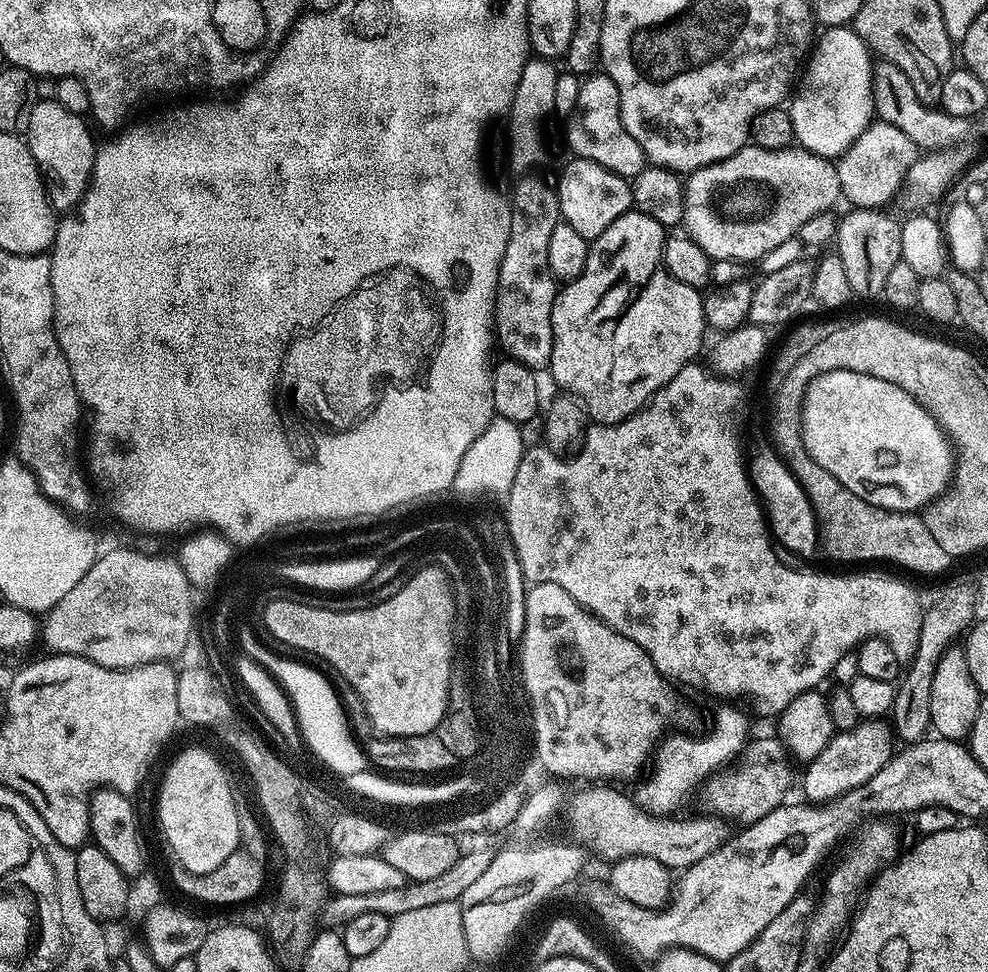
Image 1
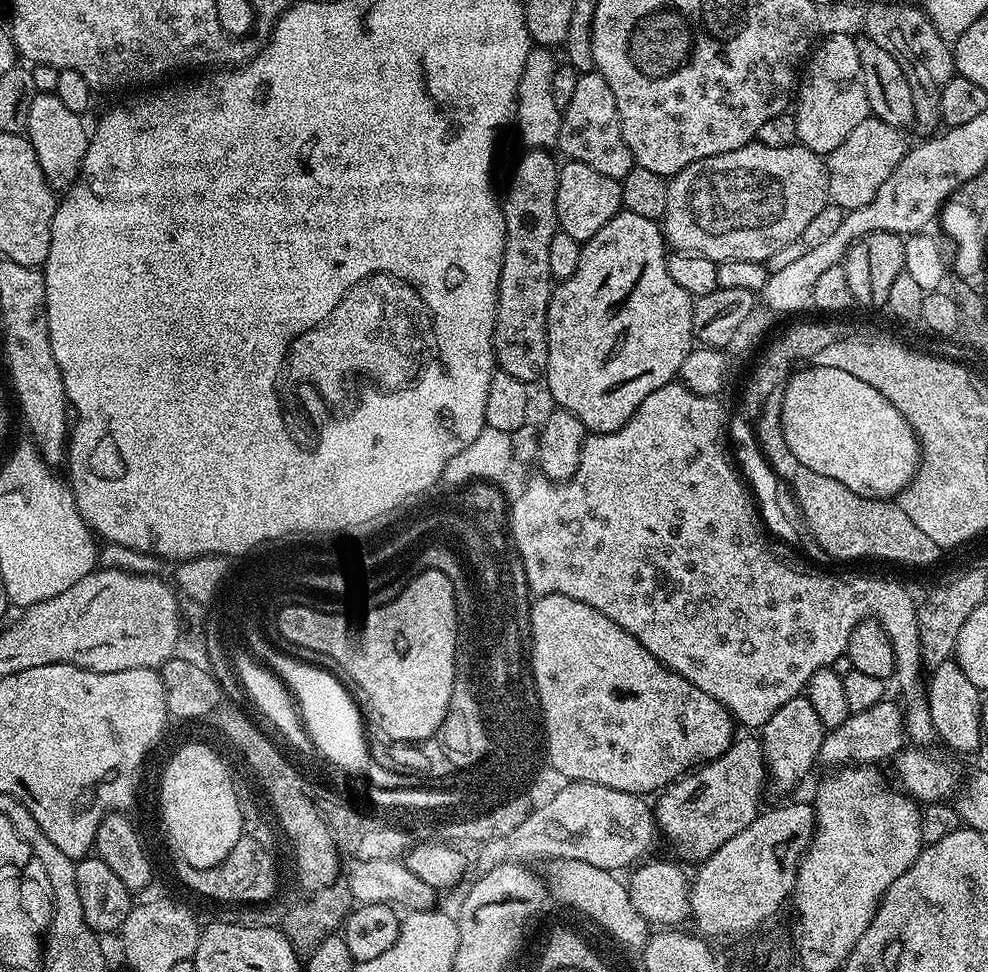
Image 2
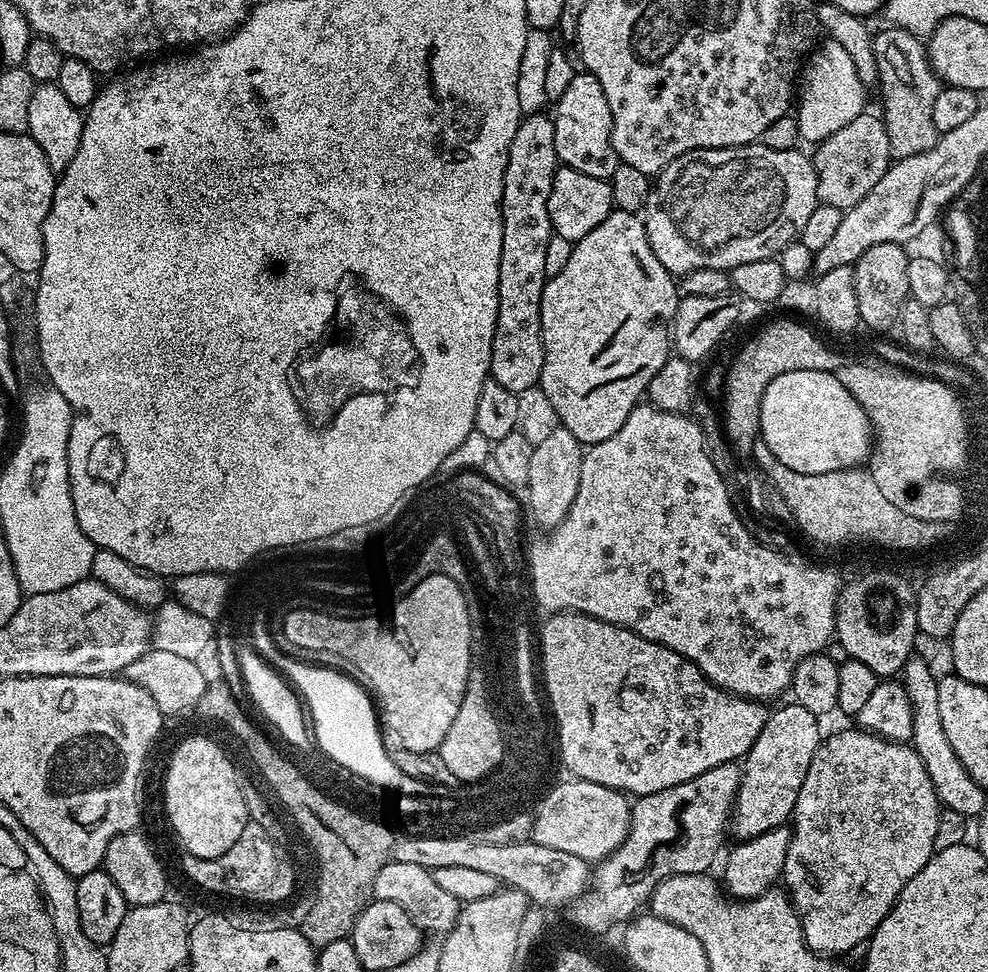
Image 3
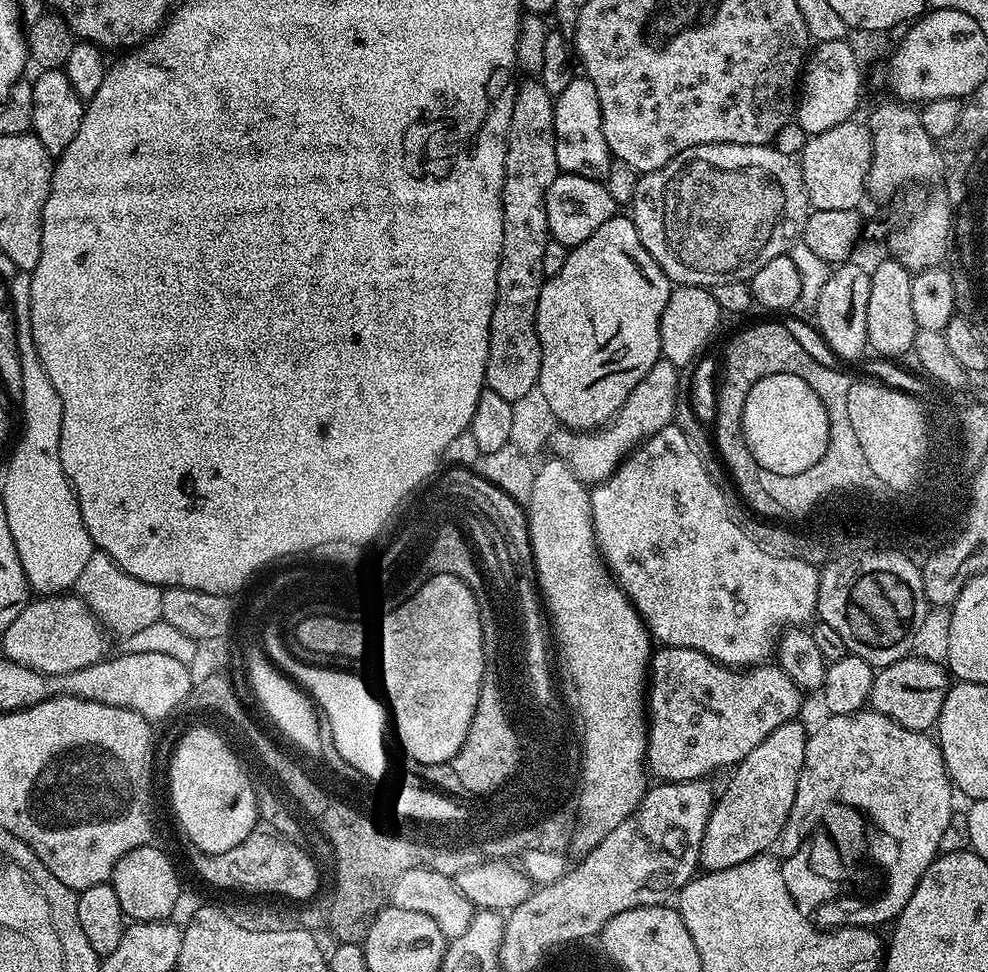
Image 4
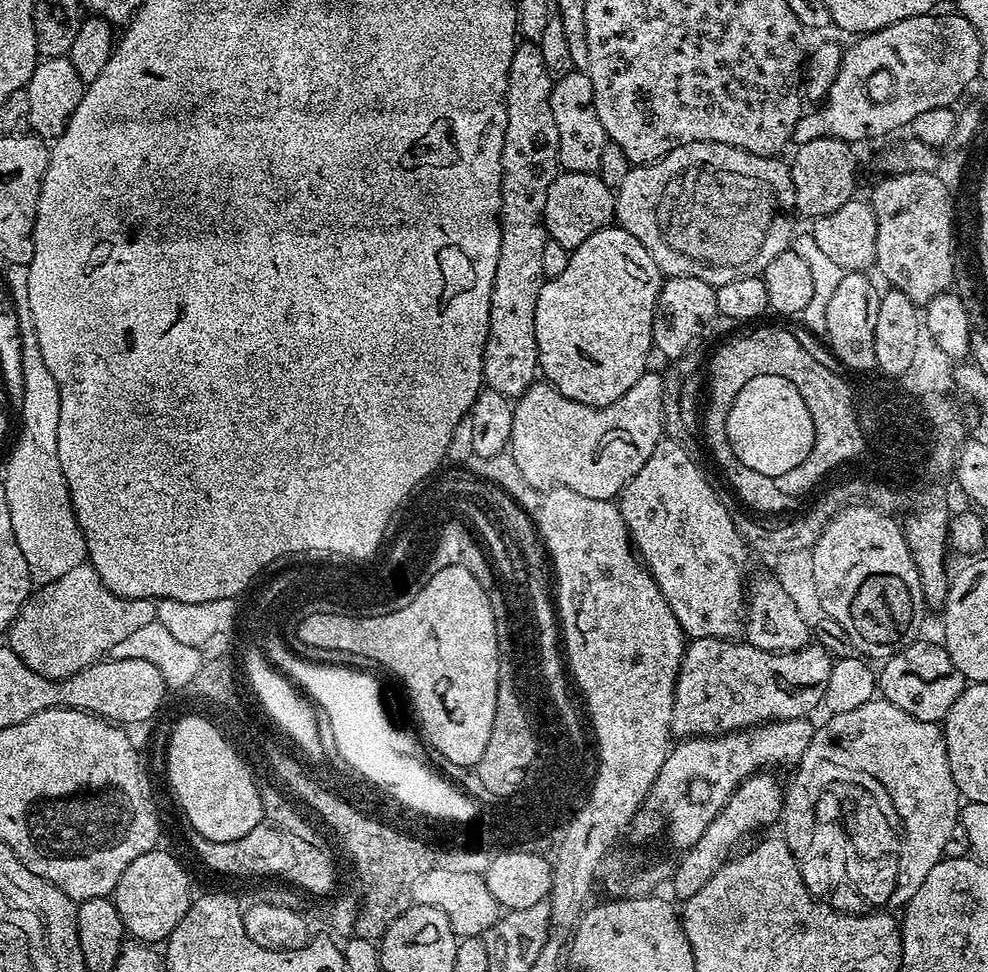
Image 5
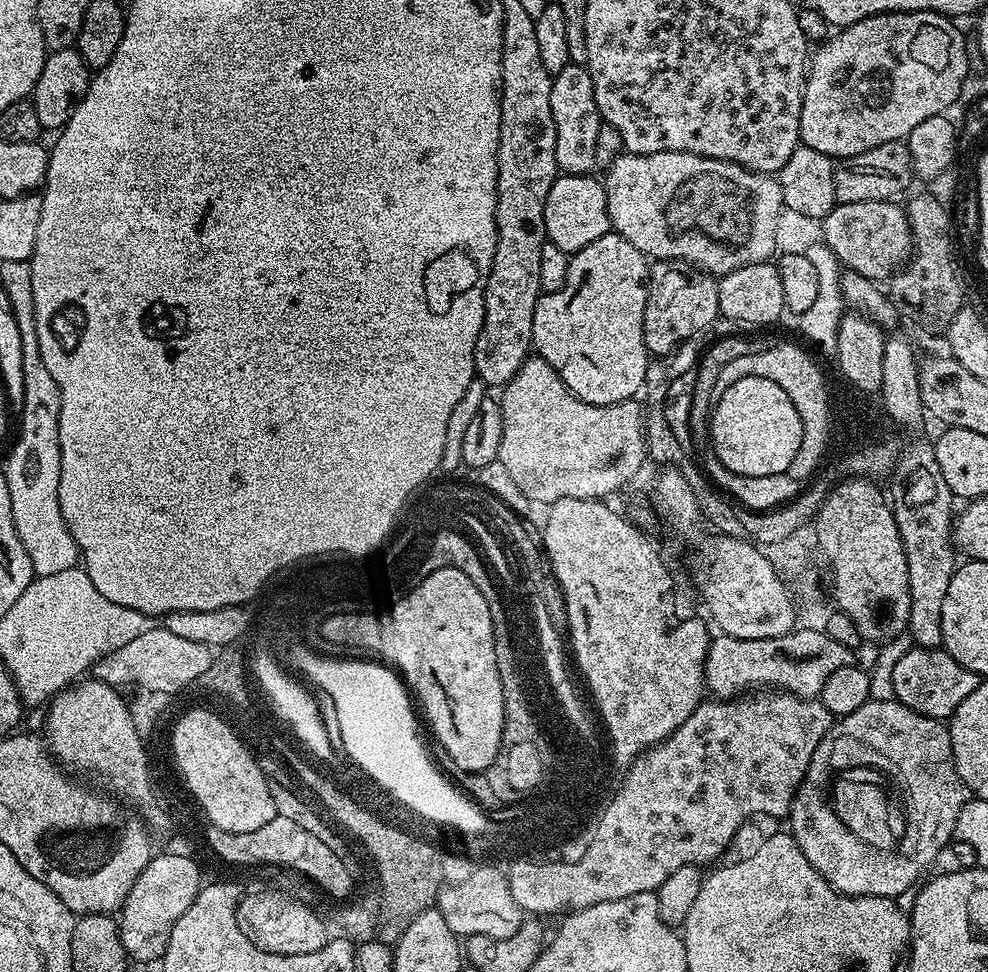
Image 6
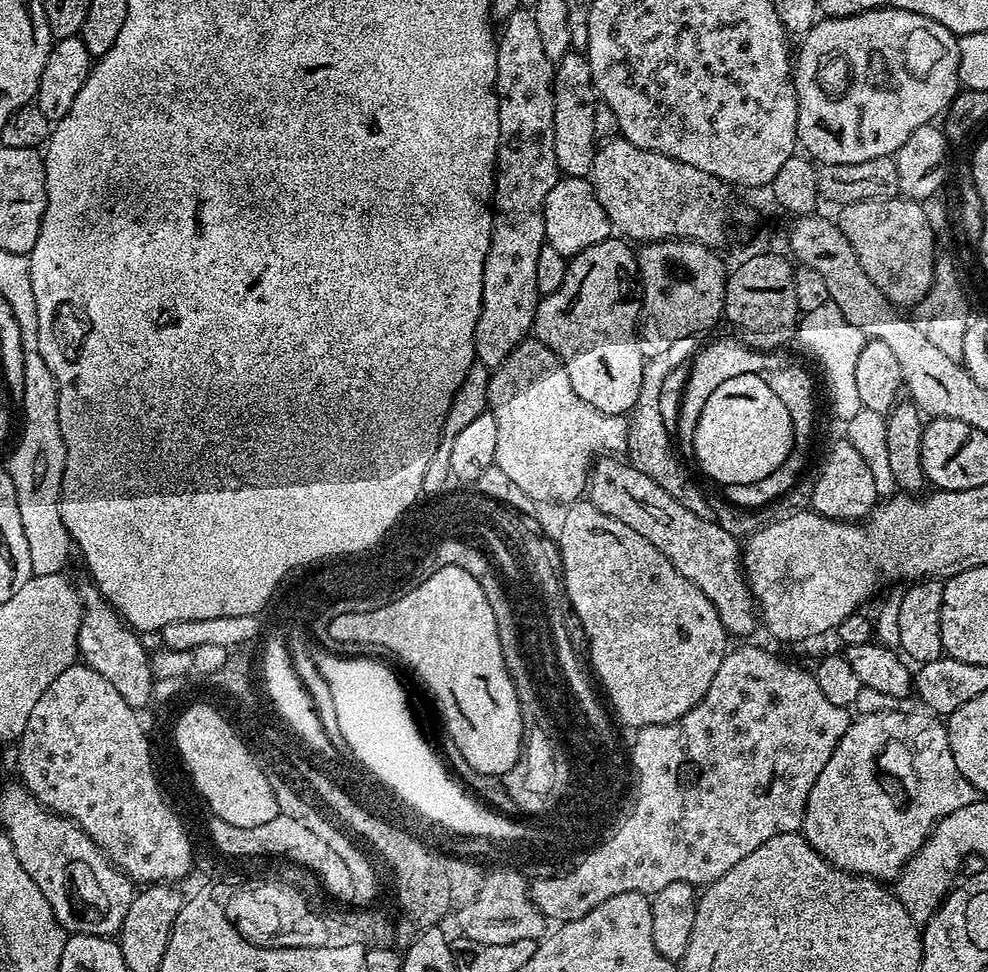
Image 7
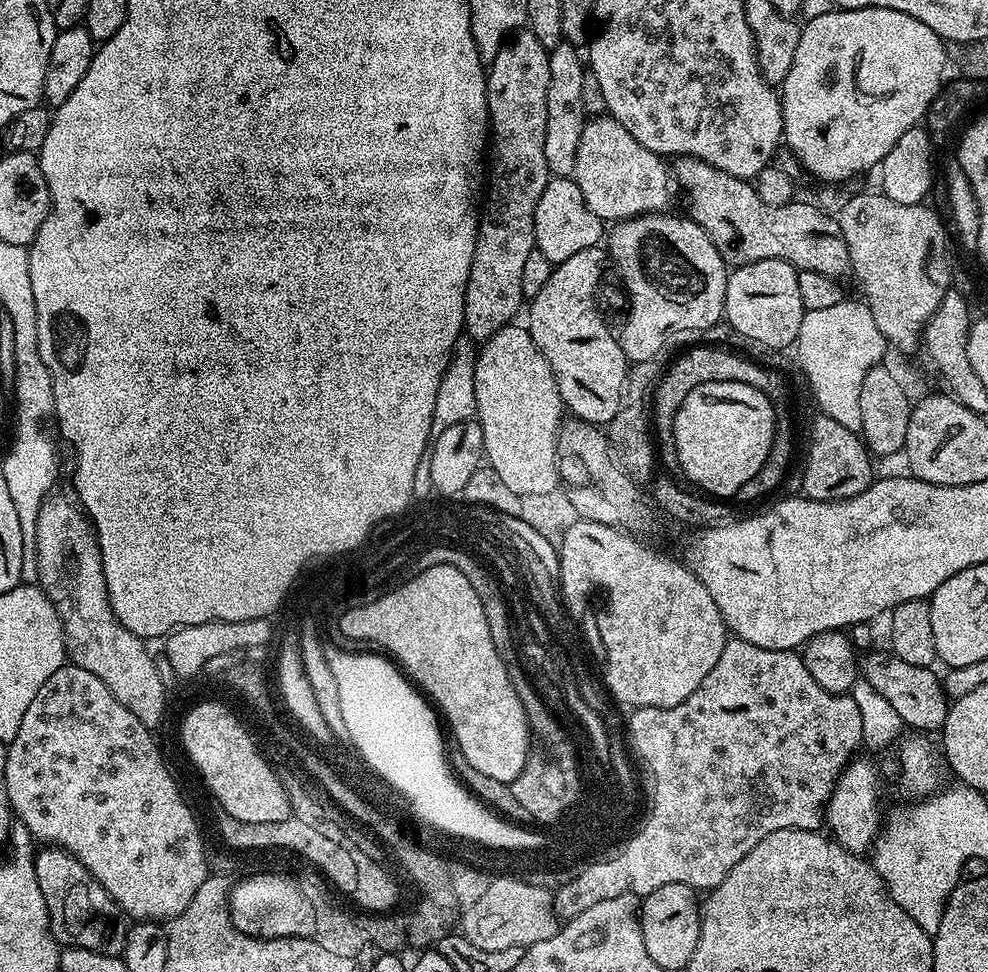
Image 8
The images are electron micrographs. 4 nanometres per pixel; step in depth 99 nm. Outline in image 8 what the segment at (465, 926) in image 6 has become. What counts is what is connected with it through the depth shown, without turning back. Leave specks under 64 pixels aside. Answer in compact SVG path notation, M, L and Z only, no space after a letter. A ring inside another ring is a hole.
M503 879L489 889L488 895L469 913L468 934L465 938L481 950L507 950L509 946L525 949L534 942L546 942L562 920L556 914L554 896L549 889L527 888L523 883Z

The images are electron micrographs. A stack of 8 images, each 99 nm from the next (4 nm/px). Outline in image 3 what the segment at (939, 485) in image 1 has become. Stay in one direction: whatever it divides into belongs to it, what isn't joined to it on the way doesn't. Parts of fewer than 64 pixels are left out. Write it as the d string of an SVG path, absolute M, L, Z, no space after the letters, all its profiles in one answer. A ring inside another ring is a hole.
M790 370L789 373L778 374L761 396L759 439L770 446L774 458L778 458L788 471L817 476L830 474L830 470L854 468L863 465L867 456L869 459L874 448L874 429L863 406L854 399L850 390L846 390L835 371Z

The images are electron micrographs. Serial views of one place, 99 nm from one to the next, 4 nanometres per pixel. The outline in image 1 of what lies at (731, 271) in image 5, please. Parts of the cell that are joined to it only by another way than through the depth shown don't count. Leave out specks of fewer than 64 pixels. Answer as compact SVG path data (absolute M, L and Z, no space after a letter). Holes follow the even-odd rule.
M745 146L738 149L734 154L730 154L730 158L726 158L722 162L714 162L710 166L702 166L698 171L691 173L687 177L684 184L684 216L682 224L686 229L687 235L692 236L694 242L698 242L698 246L702 246L702 250L706 250L706 254L712 257L713 260L739 260L741 262L752 260L752 262L758 262L766 254L770 254L770 250L774 250L774 246L793 239L799 233L802 222L807 222L809 218L814 218L814 214L822 214L835 209L837 207L835 204L841 203L841 200L842 193L838 182L838 170L829 157L815 156L814 153L807 152L799 146L783 148L782 150L762 150L755 146Z

